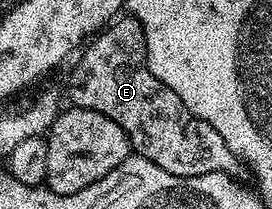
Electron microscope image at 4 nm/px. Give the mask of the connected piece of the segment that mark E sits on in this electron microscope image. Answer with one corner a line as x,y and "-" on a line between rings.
119,16
105,26
81,53
82,58
70,73
69,104
108,115
108,119
128,135
130,148
137,156
181,177
221,172
238,175
244,169
243,162
230,150
228,143
220,139
220,131
207,121
192,116
180,95
152,75
146,62
146,33
137,17

